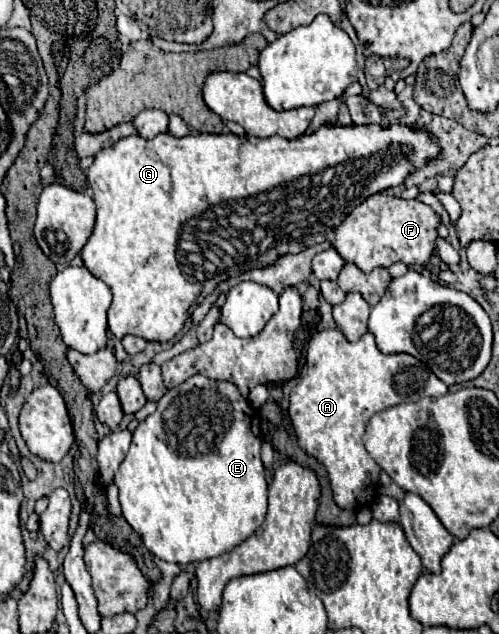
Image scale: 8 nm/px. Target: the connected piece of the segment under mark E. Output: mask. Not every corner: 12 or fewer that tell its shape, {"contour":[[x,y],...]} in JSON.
{"contour":[[187,378],[115,484],[153,556],[185,566],[263,524],[259,412]]}

